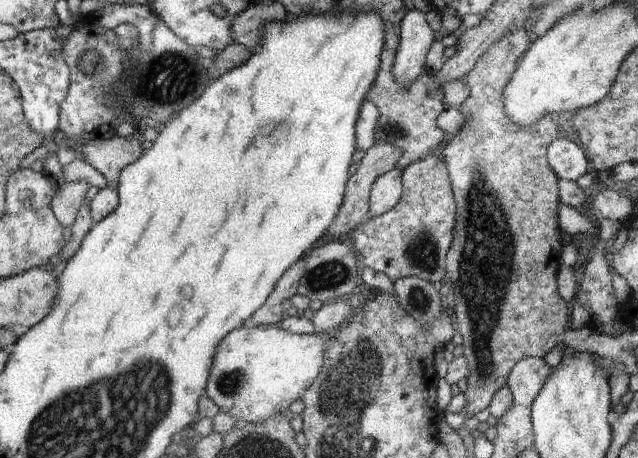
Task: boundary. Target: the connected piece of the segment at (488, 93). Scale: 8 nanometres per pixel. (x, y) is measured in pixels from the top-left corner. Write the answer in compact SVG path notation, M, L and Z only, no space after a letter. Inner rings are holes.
M518 28L506 36L502 36L498 42L494 42L476 62L476 66L470 70L467 76L464 78L465 84L469 88L469 97L457 107L462 116L464 116L464 124L462 128L447 137L444 144L441 146L442 149L442 160L448 168L448 176L450 176L450 184L452 186L452 192L454 200L457 204L457 213L455 214L456 222L454 225L454 232L452 232L452 244L448 249L445 258L445 268L447 272L447 280L451 282L451 288L453 288L454 294L454 312L456 314L456 322L458 322L458 332L462 335L462 348L464 349L463 355L468 360L468 368L470 373L467 376L467 390L463 393L466 406L460 412L464 418L472 418L490 406L493 396L498 392L504 385L507 384L507 380L512 370L512 367L520 360L528 357L538 357L544 359L544 356L552 350L555 346L561 346L563 342L563 334L569 327L568 319L568 306L566 301L560 298L557 291L557 278L556 269L559 264L560 255L563 249L562 245L562 231L558 225L558 218L556 218L556 206L560 204L560 196L558 193L558 181L559 178L552 168L547 159L547 148L550 143L558 138L558 128L554 124L554 118L551 115L541 116L535 121L532 126L524 128L524 126L518 126L514 124L506 113L504 112L504 104L502 104L502 94L504 94L504 88L506 84L512 78L514 70L518 64L518 58L522 56L532 43L533 37L524 28Z

